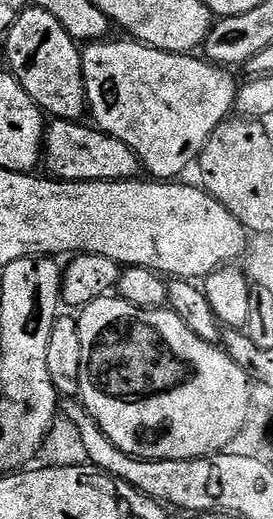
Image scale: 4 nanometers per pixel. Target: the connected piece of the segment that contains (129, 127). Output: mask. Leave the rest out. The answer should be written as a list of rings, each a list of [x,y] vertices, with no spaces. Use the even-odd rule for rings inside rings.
[[[135,39],[112,40],[91,42],[82,53],[91,120],[103,133],[122,139],[122,143],[139,157],[141,166],[152,172],[149,174],[153,178],[179,178],[176,177],[179,173],[186,172],[191,165],[193,168],[212,132],[233,112],[238,81],[228,74],[231,72],[227,68],[199,56],[196,58],[196,55],[168,53],[165,49],[142,45]]]

